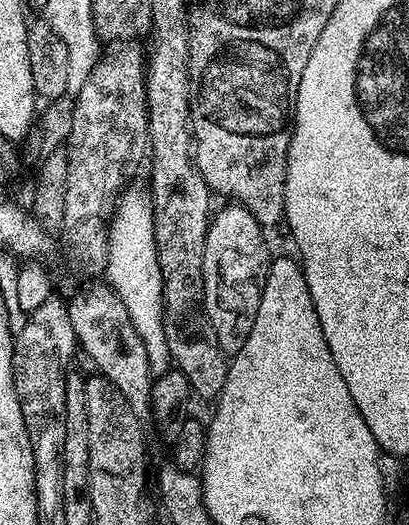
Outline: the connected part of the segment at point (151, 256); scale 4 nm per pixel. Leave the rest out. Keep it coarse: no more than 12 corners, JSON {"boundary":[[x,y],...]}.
{"boundary":[[148,189],[120,195],[104,277],[147,348],[170,369]]}

